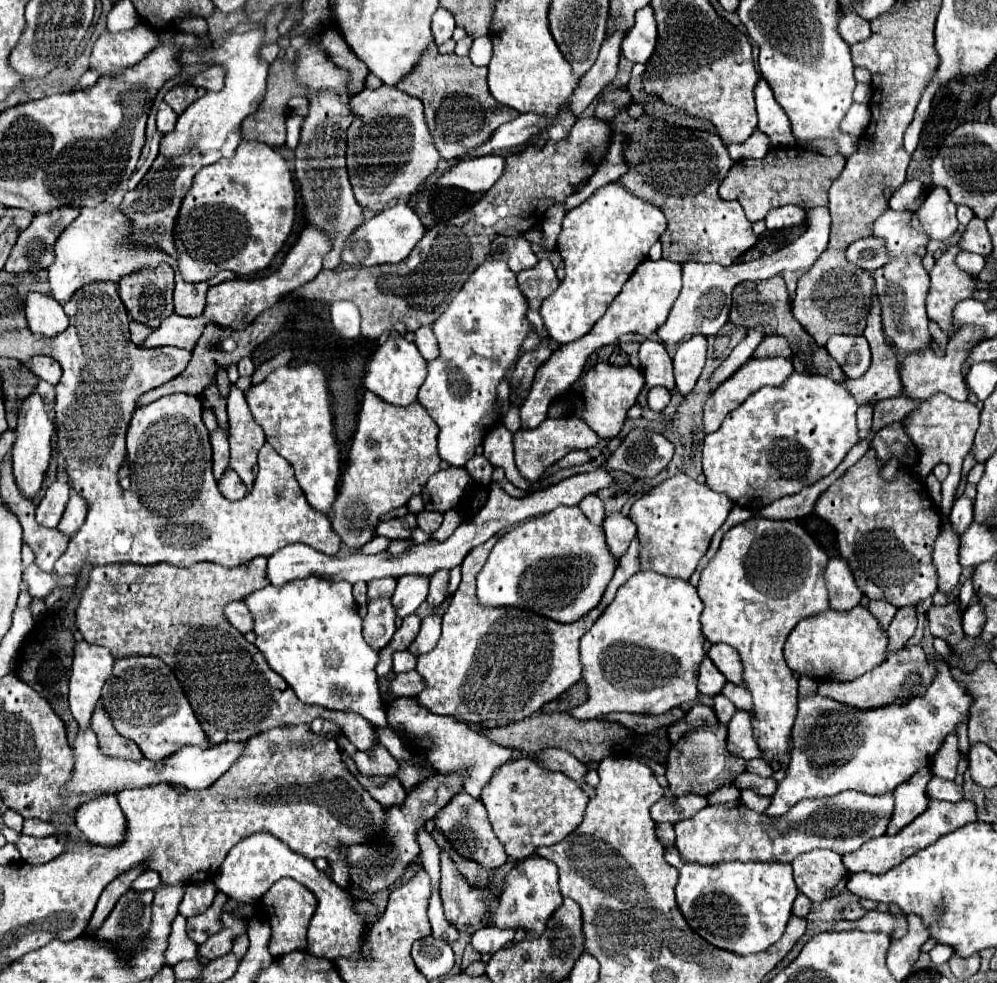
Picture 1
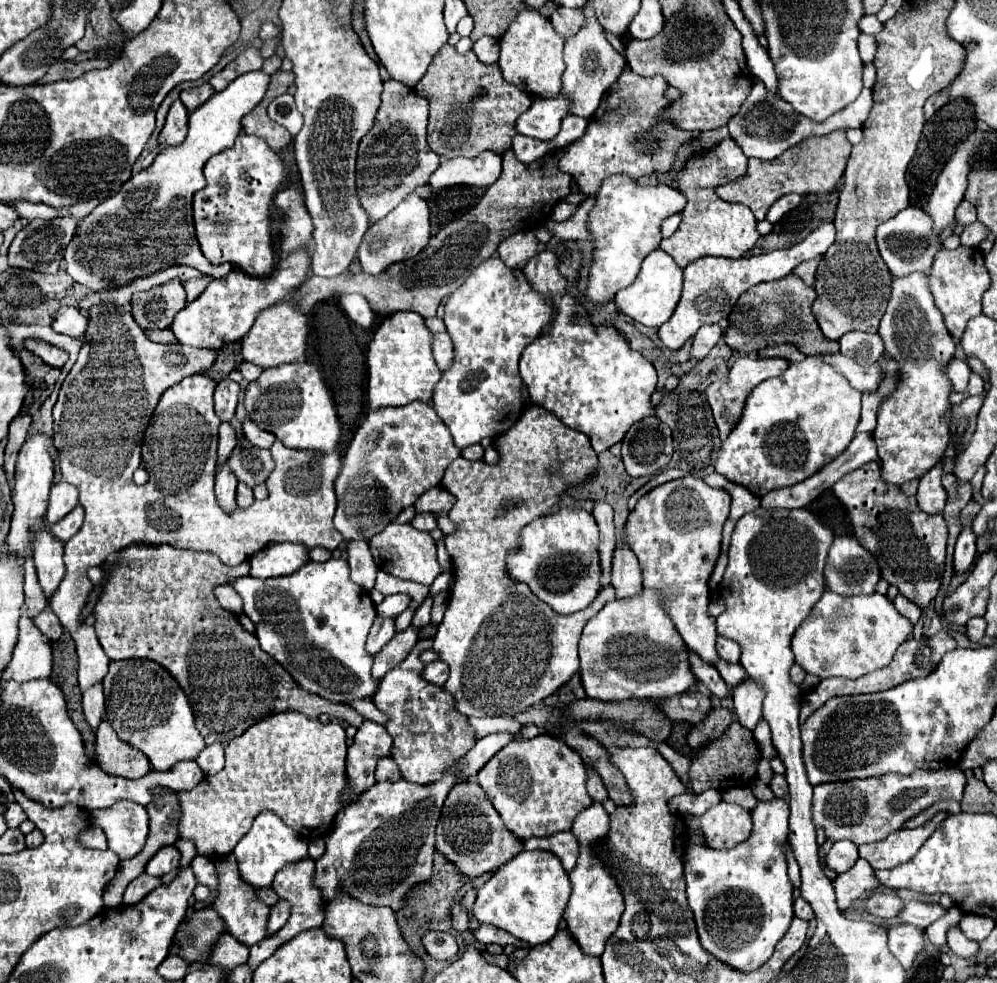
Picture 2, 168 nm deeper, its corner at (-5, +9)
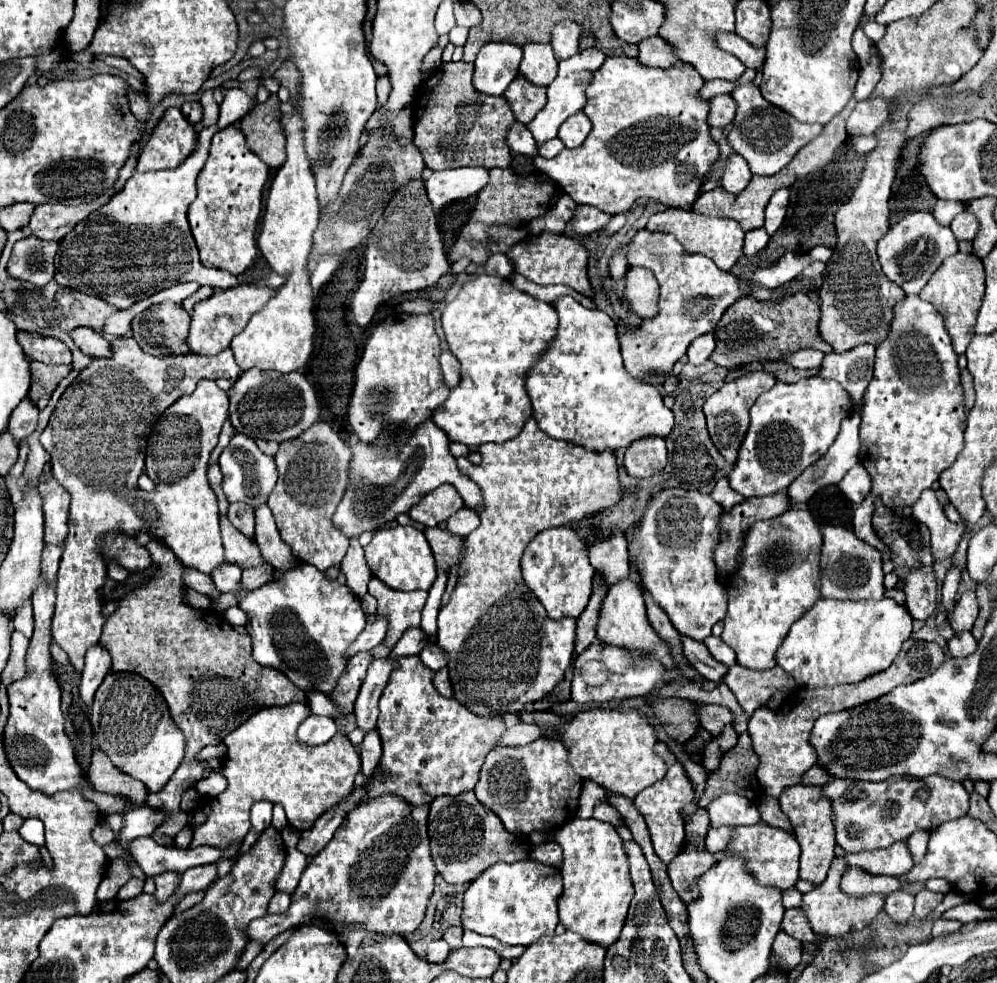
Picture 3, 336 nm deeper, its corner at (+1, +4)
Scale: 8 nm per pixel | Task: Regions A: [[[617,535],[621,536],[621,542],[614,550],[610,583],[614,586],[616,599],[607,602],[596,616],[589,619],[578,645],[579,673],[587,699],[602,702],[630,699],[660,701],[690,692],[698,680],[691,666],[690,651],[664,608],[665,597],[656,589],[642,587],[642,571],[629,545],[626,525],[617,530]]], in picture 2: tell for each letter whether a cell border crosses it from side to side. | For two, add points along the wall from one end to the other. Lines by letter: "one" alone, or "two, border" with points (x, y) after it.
A: two, border (642, 587), (633, 595), (616, 598)

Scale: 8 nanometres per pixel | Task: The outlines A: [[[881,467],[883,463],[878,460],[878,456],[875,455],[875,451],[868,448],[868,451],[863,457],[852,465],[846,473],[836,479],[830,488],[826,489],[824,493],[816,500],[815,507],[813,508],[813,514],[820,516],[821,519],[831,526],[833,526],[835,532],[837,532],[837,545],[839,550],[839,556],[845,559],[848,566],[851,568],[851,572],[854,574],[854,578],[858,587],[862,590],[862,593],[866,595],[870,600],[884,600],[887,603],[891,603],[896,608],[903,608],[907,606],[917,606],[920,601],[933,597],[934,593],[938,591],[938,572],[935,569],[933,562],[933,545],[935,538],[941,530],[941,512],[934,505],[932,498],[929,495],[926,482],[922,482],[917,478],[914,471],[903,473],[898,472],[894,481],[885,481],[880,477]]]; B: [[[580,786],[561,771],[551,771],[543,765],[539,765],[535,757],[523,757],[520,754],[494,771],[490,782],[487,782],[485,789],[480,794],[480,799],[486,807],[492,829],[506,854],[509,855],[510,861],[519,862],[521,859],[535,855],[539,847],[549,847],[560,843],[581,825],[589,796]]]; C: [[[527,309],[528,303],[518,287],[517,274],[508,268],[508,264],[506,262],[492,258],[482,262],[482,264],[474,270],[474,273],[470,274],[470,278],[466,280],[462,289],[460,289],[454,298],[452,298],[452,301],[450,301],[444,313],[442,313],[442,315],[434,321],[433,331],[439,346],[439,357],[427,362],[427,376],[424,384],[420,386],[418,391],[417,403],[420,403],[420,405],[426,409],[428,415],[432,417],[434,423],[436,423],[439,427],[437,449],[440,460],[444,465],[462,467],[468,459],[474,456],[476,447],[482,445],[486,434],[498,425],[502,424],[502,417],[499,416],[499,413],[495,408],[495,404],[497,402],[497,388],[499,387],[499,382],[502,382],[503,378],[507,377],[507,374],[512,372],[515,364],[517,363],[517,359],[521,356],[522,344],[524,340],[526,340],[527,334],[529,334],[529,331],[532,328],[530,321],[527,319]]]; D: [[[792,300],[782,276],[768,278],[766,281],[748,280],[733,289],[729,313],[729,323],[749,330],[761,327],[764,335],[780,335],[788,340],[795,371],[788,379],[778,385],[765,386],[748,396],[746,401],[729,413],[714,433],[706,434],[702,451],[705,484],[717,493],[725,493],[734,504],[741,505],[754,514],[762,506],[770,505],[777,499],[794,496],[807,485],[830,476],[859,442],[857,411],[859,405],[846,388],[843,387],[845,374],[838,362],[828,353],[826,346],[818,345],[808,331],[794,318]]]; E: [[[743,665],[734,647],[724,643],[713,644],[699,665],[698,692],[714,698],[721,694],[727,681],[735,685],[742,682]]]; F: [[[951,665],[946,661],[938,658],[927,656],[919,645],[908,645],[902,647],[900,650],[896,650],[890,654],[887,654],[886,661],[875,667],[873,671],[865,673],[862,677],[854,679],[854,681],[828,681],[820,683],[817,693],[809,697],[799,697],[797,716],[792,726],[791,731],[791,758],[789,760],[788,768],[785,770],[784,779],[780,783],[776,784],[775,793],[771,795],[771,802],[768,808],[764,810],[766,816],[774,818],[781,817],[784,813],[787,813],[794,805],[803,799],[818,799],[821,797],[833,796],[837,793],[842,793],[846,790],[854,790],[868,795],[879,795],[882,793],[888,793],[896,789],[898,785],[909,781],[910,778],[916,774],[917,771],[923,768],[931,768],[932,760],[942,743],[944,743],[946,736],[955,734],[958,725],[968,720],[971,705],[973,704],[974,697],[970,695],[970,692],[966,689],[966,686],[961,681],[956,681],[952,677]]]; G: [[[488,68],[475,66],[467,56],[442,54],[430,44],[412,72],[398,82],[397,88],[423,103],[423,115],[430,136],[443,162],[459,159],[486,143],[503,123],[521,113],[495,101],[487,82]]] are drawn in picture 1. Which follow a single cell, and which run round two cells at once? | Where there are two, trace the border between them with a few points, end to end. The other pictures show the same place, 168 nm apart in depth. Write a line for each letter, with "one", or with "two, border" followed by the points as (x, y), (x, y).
A: one
B: one
C: one
D: two, border (795, 369), (797, 372), (802, 373), (825, 374), (841, 384)
E: two, border (707, 655), (717, 668), (727, 680)
F: two, border (927, 656), (935, 670), (933, 678), (923, 692), (905, 701), (860, 709), (817, 692)
G: one

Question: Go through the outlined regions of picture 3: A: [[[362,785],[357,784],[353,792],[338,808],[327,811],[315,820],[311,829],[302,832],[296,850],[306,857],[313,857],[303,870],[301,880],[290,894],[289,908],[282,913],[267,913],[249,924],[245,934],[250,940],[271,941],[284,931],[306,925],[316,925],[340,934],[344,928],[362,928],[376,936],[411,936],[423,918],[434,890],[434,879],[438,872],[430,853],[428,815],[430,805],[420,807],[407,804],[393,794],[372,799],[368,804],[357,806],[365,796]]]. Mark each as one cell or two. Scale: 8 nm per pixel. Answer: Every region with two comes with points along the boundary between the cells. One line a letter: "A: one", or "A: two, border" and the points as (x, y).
A: two, border (356, 806), (345, 815), (328, 843), (313, 857)

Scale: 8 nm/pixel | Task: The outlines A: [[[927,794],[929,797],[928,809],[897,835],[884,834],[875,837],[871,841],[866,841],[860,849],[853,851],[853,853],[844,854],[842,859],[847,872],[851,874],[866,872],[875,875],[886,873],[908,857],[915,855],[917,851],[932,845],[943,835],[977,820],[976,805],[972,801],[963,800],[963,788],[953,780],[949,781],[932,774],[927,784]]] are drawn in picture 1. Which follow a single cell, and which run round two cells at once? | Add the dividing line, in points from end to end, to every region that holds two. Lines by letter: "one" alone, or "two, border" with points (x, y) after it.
A: two, border (929, 799), (934, 798), (950, 802), (962, 800)

